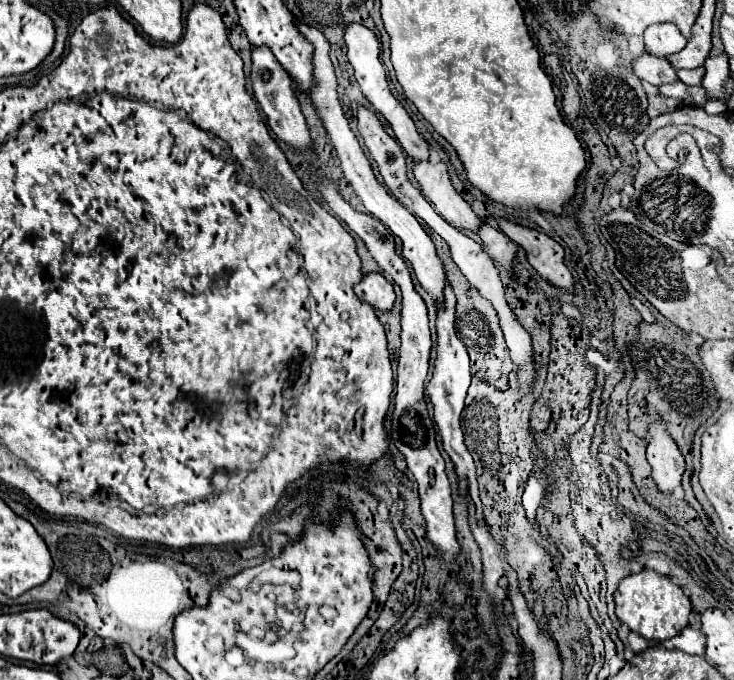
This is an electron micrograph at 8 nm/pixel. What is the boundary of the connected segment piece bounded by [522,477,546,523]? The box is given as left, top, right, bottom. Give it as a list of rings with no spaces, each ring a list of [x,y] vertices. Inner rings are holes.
[[[530,477],[528,479],[528,485],[524,489],[524,495],[522,495],[522,503],[524,503],[524,509],[526,509],[526,515],[528,519],[534,523],[534,515],[536,515],[536,509],[542,505],[542,499],[544,499],[544,493],[546,493],[546,487],[542,481]]]

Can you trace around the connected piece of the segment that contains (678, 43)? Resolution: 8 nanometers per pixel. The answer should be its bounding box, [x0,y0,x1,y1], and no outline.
[644,23,686,57]

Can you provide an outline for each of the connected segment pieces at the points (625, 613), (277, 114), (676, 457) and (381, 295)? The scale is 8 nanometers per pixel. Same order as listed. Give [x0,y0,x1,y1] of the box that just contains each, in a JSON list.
[[614,569,692,643],[250,49,310,151],[646,423,684,493],[354,273,396,311]]

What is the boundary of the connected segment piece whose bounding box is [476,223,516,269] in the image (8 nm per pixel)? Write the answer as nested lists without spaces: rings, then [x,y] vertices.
[[[482,223],[480,231],[476,231],[476,235],[482,239],[482,243],[484,243],[484,247],[492,259],[500,261],[506,269],[512,269],[516,245],[502,231],[490,227],[488,223]]]

